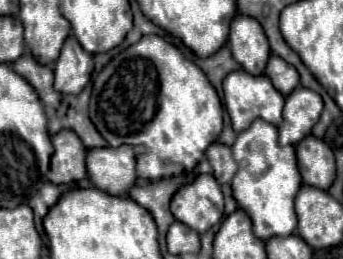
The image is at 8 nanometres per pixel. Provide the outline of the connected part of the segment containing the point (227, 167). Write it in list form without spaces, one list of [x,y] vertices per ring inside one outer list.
[[[220,142],[210,144],[206,150],[206,158],[214,170],[214,178],[218,180],[218,184],[228,184],[234,172],[238,170],[236,160],[232,158],[232,148],[226,144],[220,144]]]

